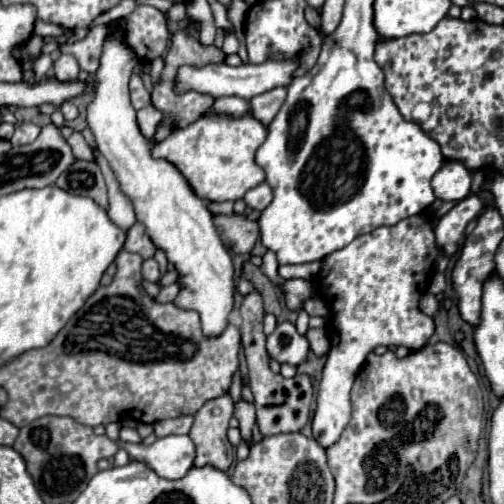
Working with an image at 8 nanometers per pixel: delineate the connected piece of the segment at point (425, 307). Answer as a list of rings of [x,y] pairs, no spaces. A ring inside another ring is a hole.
[[[424,294],[420,300],[420,310],[428,316],[434,316],[438,312],[438,300],[434,298],[434,294]]]

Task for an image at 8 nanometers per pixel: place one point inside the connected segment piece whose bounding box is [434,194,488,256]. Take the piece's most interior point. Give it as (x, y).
(450, 229)

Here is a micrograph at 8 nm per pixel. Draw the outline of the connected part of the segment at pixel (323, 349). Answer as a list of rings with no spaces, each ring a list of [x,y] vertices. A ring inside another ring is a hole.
[[[310,328],[306,332],[310,340],[310,348],[316,356],[326,356],[328,354],[328,332],[326,328]]]

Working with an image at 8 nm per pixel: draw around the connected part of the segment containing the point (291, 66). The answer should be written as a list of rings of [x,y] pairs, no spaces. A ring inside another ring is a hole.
[[[268,60],[264,64],[242,64],[242,66],[228,66],[226,62],[216,62],[216,64],[206,64],[206,66],[180,66],[174,88],[176,92],[200,92],[208,96],[240,96],[250,100],[252,96],[258,96],[266,90],[272,90],[276,86],[288,86],[292,80],[292,72],[296,70],[296,64],[292,60]]]

